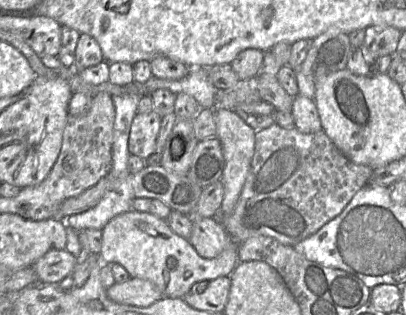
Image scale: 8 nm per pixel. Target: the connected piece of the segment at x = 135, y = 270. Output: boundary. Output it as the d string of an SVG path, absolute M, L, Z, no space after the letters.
M130 210L113 217L101 230L103 244L100 254L91 255L90 263L84 256L73 270L75 287L82 287L89 278L93 264L121 264L132 278L143 278L154 283L168 298L183 298L200 281L230 276L238 261L238 242L233 240L222 253L212 259L202 258L189 240L177 235L167 221L150 212Z

